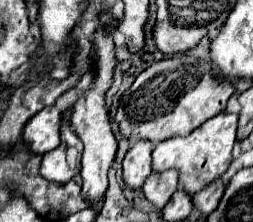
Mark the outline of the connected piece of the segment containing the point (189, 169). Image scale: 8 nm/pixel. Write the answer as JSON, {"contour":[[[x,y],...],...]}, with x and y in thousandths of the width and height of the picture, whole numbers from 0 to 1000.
{"contour":[[[874,505],[802,550],[779,586],[747,595],[739,613],[692,613],[652,640],[628,640],[605,676],[605,766],[613,775],[644,775],[668,757],[708,766],[715,838],[747,874],[771,874],[905,757],[913,676],[929,658],[929,604],[937,604],[937,514]]]}

